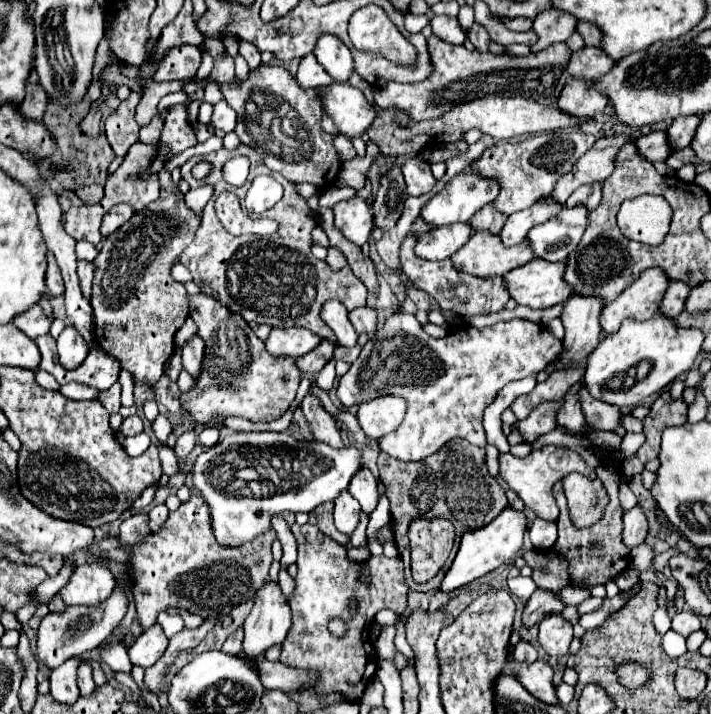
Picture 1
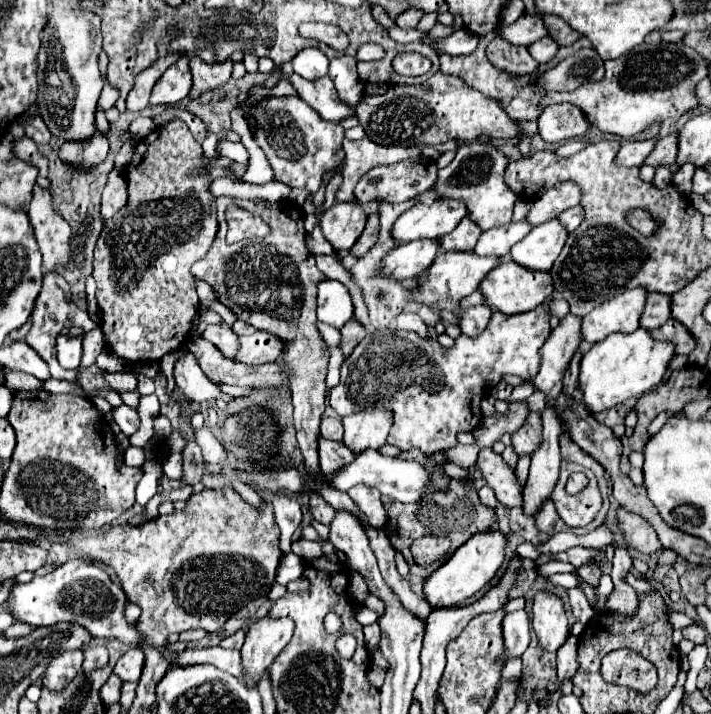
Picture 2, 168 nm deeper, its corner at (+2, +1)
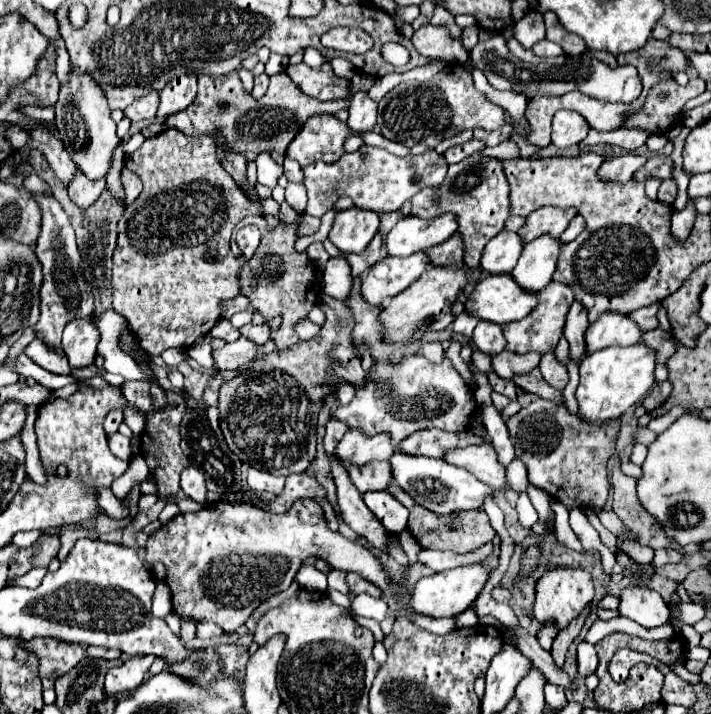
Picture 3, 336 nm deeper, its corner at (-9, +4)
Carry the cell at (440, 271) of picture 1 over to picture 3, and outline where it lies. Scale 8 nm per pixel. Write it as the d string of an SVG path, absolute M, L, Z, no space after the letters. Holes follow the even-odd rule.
M478 321L472 341L478 345L482 353L494 355L506 347L506 339L500 325L492 325L492 321Z

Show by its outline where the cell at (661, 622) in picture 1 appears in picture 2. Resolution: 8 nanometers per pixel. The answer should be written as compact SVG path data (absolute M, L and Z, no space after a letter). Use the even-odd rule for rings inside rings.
M669 609L668 620L673 629L683 629L684 627L695 623L695 621L690 619L686 614L674 612L671 609Z

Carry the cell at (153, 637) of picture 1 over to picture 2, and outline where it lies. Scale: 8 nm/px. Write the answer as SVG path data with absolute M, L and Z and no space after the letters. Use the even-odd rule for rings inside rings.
M129 648L115 664L113 674L117 674L123 682L139 682L143 664L145 664L143 652L139 648Z

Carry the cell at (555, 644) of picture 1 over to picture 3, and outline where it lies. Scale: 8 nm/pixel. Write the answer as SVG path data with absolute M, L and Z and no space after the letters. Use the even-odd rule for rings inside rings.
M554 569L544 573L536 583L536 603L534 603L534 615L540 623L552 623L558 631L566 629L592 601L594 597L594 583L590 579L590 573L580 569Z

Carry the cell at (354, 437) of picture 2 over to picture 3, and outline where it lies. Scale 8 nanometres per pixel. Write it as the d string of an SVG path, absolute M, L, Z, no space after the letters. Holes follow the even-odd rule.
M350 429L342 441L336 447L338 459L350 459L356 465L364 465L372 459L388 461L388 457L394 453L394 445L388 437L388 433L376 433L376 437L364 437L358 429Z

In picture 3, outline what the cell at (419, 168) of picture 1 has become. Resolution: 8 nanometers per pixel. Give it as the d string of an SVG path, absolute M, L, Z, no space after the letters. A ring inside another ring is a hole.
M362 145L354 153L344 153L332 165L320 161L304 167L304 187L308 189L306 213L322 217L342 195L352 197L354 205L360 209L370 209L376 213L398 211L404 205L404 201L412 199L412 195L416 195L420 189L428 185L440 185L446 177L446 169L448 163L444 161L444 155L432 149L420 155L410 153L406 157L396 157L386 149Z

